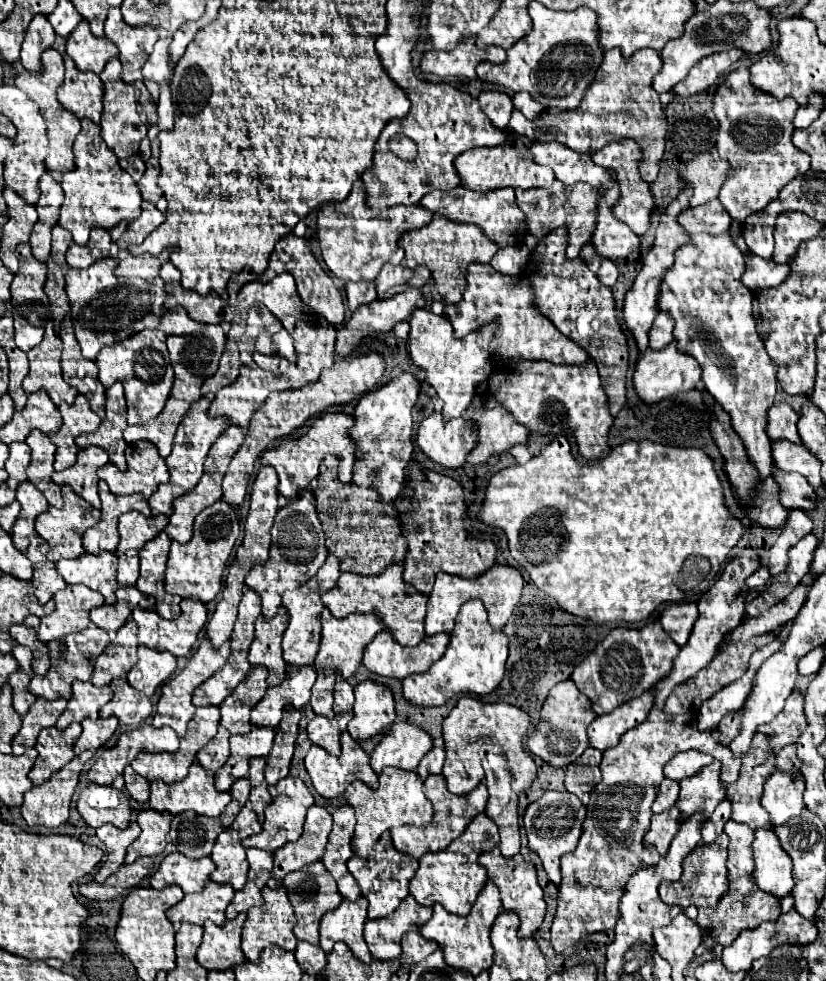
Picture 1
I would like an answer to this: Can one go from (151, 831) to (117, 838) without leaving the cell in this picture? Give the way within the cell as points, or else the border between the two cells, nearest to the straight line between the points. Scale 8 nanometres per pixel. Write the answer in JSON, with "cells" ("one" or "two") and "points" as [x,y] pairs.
{"cells":"two","points":[[124,864],[127,848],[138,838],[138,835],[140,835],[141,833],[140,826],[134,818]]}

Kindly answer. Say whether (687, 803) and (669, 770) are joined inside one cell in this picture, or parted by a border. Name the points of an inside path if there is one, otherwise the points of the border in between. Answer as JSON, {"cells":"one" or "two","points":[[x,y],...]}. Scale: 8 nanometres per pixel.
{"cells":"two","points":[[679,782],[682,779],[693,777],[702,767],[712,764],[715,760]]}

